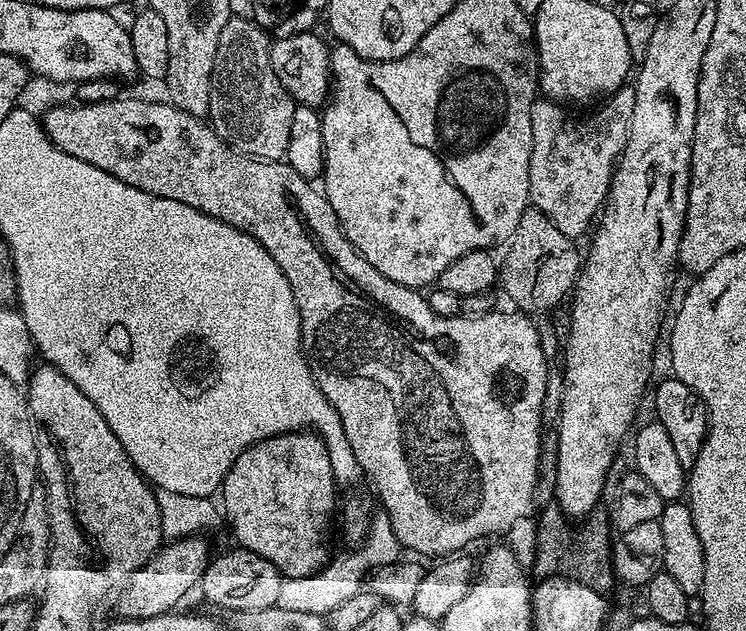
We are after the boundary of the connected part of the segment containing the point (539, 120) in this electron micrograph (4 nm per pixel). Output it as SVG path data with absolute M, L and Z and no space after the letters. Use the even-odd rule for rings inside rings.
M622 87L589 116L571 116L563 103L547 98L537 98L530 106L532 149L528 198L531 207L546 214L562 234L579 238L593 227L603 209L612 184L612 169L628 141L635 97L635 87Z

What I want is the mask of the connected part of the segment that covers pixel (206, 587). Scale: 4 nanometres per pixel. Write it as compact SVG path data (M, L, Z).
M239 546L233 547L233 552L224 552L221 556L213 555L208 562L208 569L200 577L199 591L204 591L204 596L212 604L220 608L228 608L232 612L245 612L246 610L266 610L276 607L278 590L282 590L282 573L274 567L269 560L254 554L250 550Z

